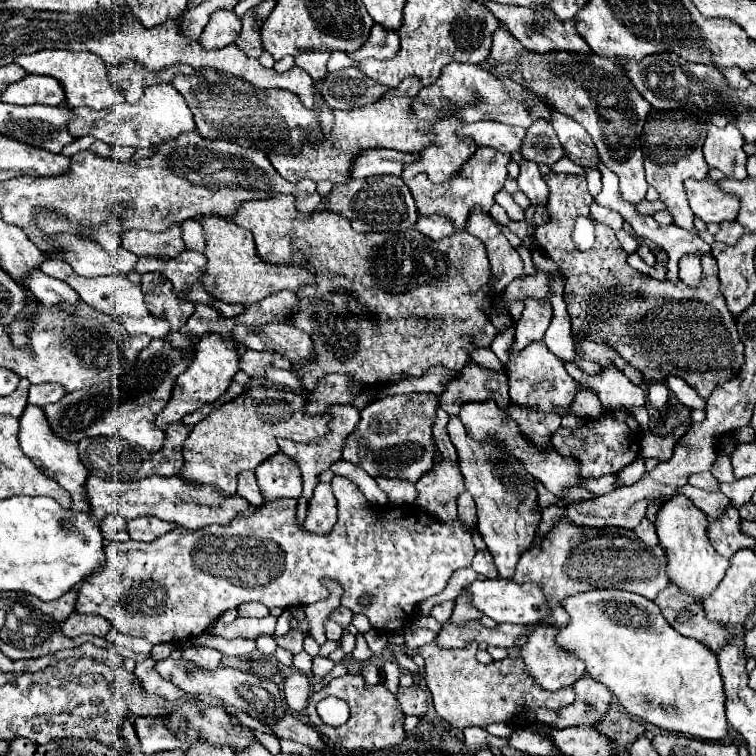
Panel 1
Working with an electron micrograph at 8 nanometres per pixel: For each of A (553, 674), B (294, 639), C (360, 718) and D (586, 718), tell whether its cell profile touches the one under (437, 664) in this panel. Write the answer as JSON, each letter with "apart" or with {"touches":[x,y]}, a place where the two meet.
{"A":{"touches":[538,681]},"B":"apart","C":"apart","D":{"touches":[552,709]}}

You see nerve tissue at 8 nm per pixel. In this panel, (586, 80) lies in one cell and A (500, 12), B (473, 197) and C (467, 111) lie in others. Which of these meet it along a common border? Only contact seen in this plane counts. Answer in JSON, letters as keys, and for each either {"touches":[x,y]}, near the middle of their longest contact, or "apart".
{"A":{"touches":[540,52]},"B":"apart","C":{"touches":[538,98]}}

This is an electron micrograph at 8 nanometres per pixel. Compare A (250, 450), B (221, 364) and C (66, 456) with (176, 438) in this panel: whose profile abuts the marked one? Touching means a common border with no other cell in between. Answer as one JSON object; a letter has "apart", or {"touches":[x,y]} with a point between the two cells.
{"A":{"touches":[182,453]},"B":{"touches":[172,423]},"C":{"touches":[81,460]}}

